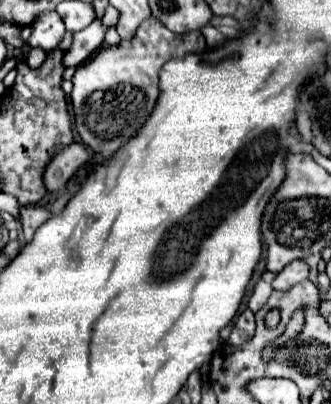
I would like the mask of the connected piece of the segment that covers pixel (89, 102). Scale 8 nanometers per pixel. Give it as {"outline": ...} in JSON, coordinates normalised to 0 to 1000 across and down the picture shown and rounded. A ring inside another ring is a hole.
{"outline":[[[462,40],[426,54],[396,99],[372,99],[341,119],[311,119],[287,144],[239,163],[221,188],[215,257],[227,277],[227,322],[245,347],[305,386],[335,391],[456,282],[474,252],[474,198],[492,158],[529,139],[613,124],[619,94],[601,74],[529,84]]]}

